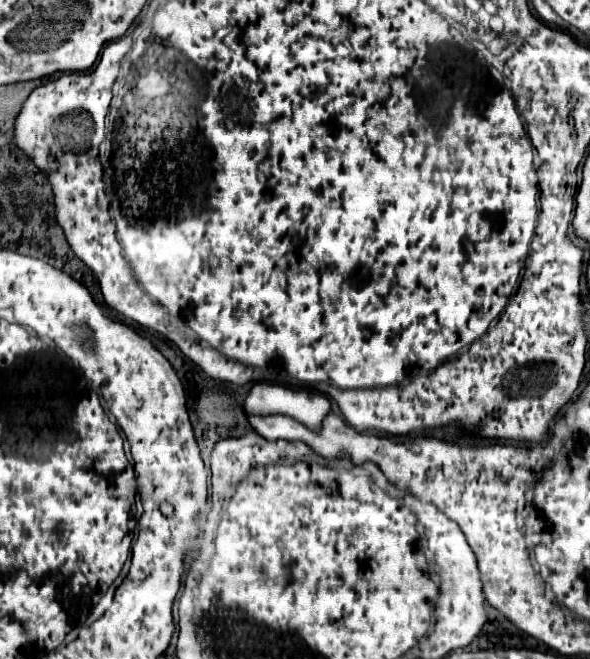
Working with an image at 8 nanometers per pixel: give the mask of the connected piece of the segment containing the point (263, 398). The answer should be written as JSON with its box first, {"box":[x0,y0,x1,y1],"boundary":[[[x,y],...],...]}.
{"box":[243,384,331,428],"boundary":[[[253,384],[245,396],[243,408],[247,414],[285,414],[309,428],[319,428],[325,414],[331,410],[329,398],[317,392],[293,392],[277,384]]]}

